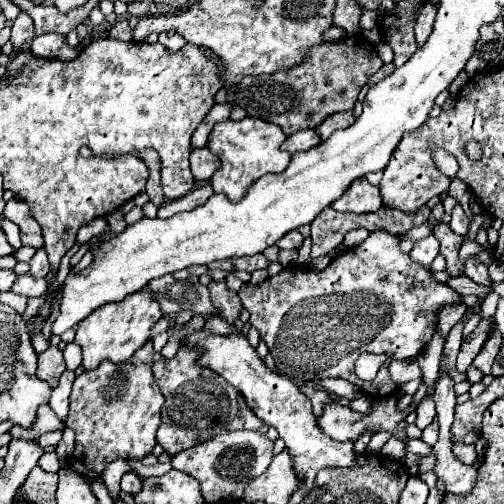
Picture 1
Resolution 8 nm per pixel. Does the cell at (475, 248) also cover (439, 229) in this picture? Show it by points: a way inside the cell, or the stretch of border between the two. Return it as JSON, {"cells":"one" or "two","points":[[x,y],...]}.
{"cells":"two","points":[[464,238],[461,248],[459,250],[459,261],[461,262],[461,265],[464,267]]}

